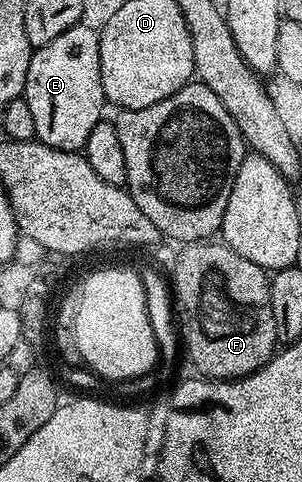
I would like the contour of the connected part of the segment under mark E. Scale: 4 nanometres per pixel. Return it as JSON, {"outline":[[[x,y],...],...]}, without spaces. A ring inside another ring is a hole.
{"outline":[[[80,21],[65,29],[61,37],[34,48],[22,98],[27,100],[29,113],[33,113],[38,142],[58,151],[82,152],[95,126],[105,119],[99,31]]]}

